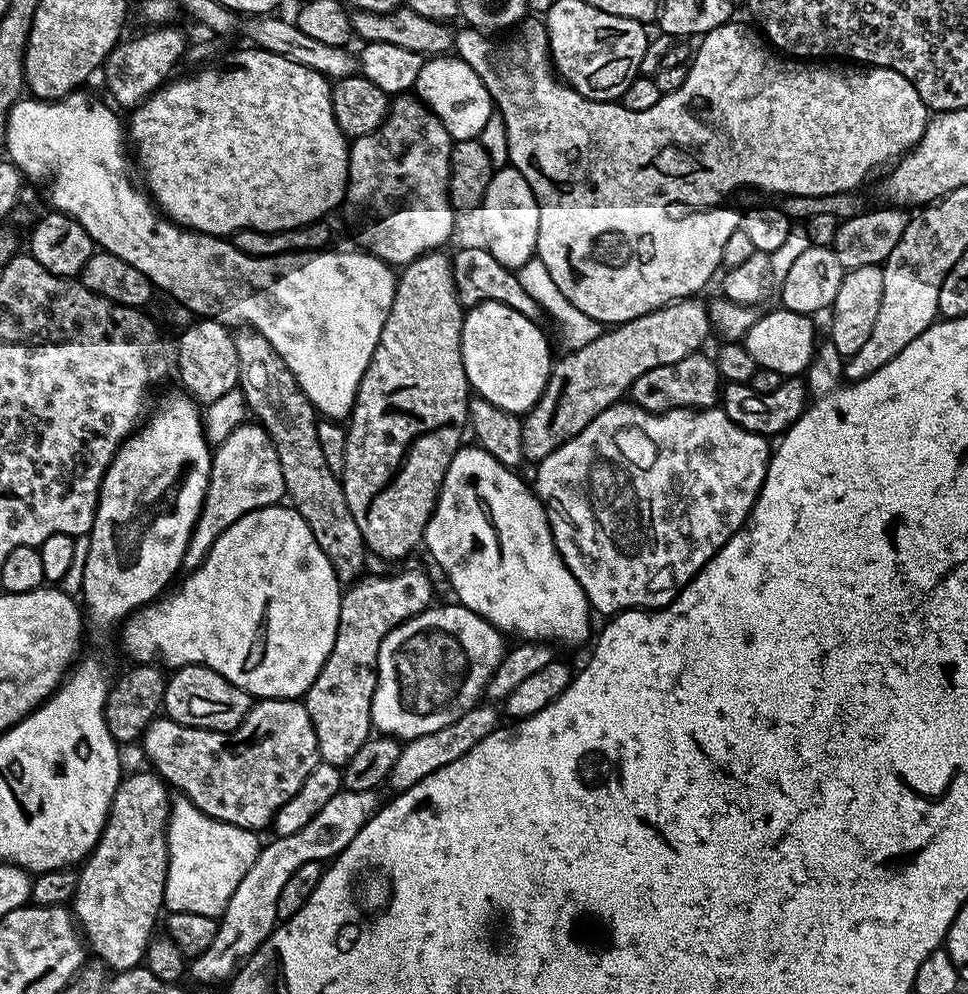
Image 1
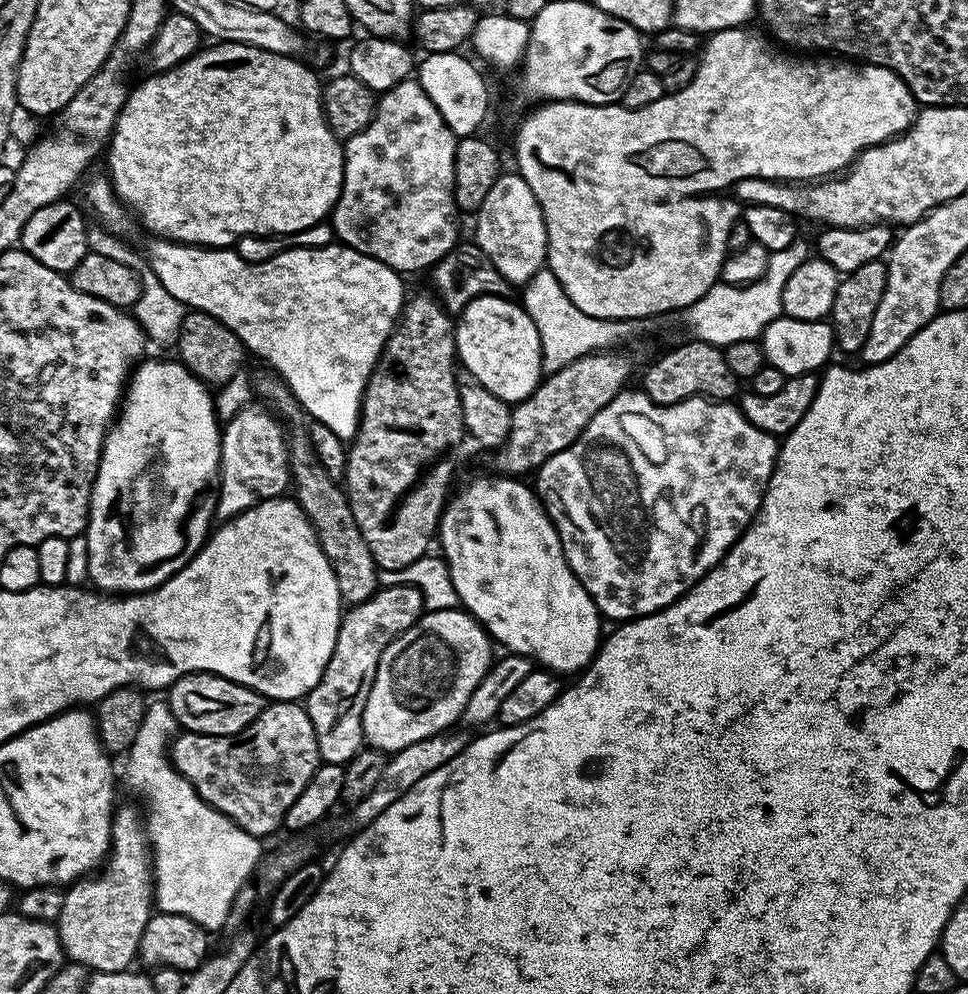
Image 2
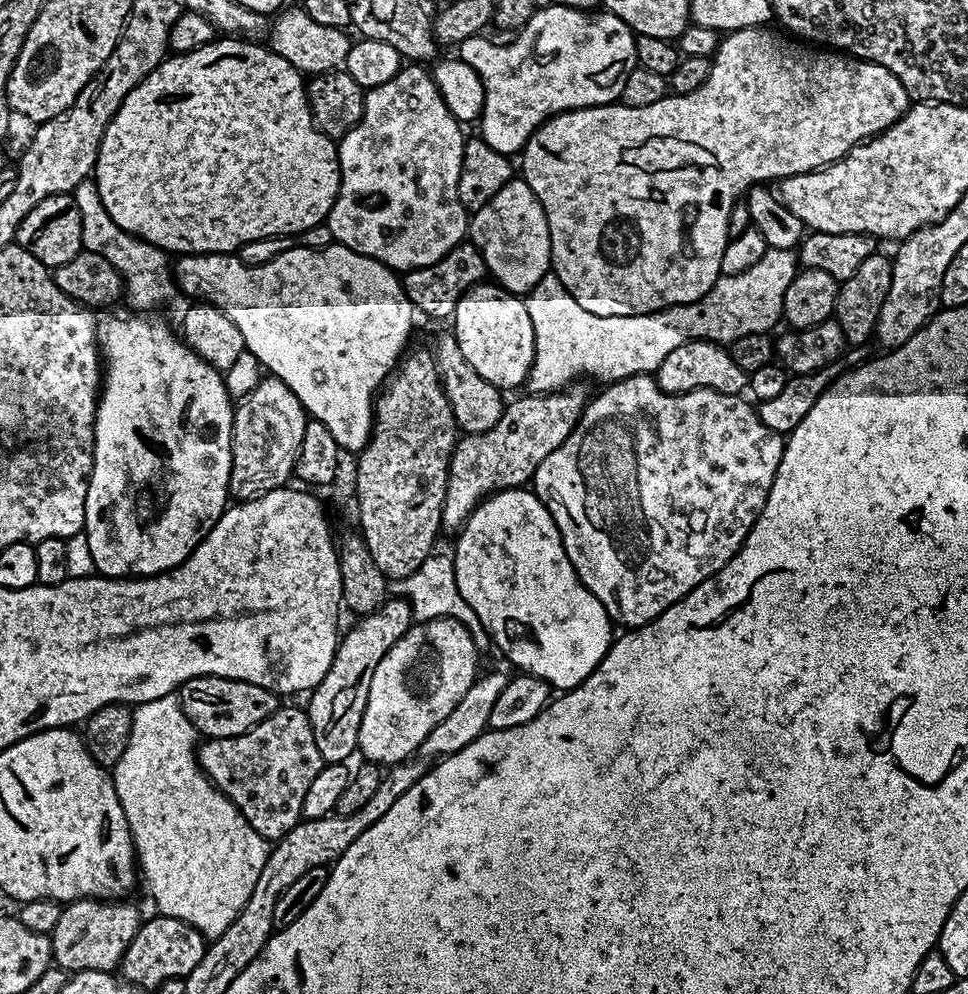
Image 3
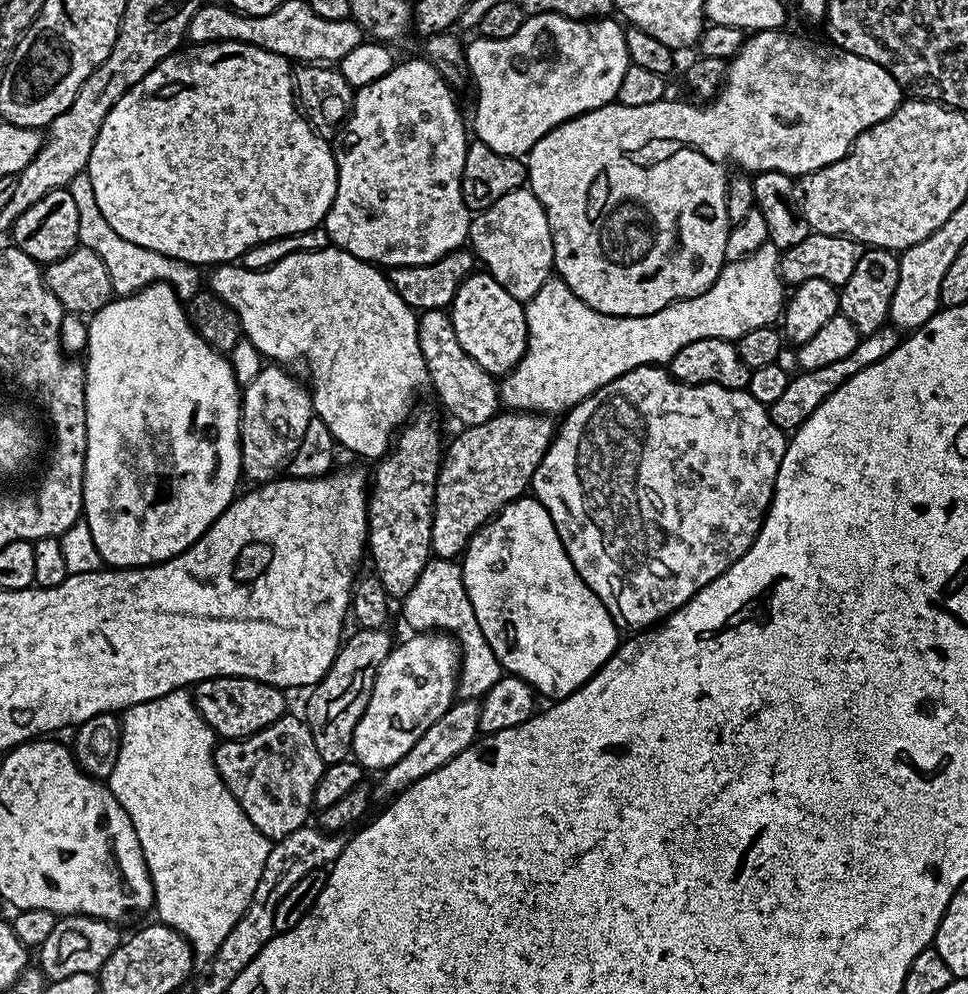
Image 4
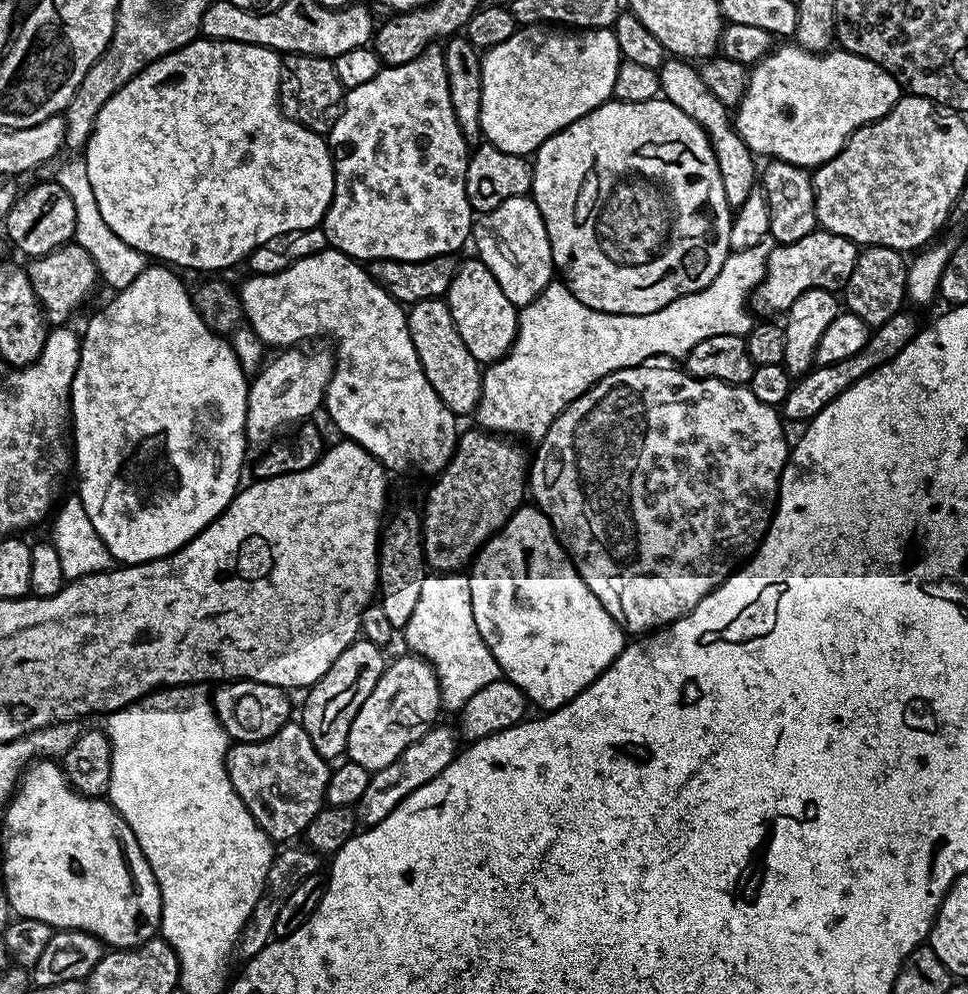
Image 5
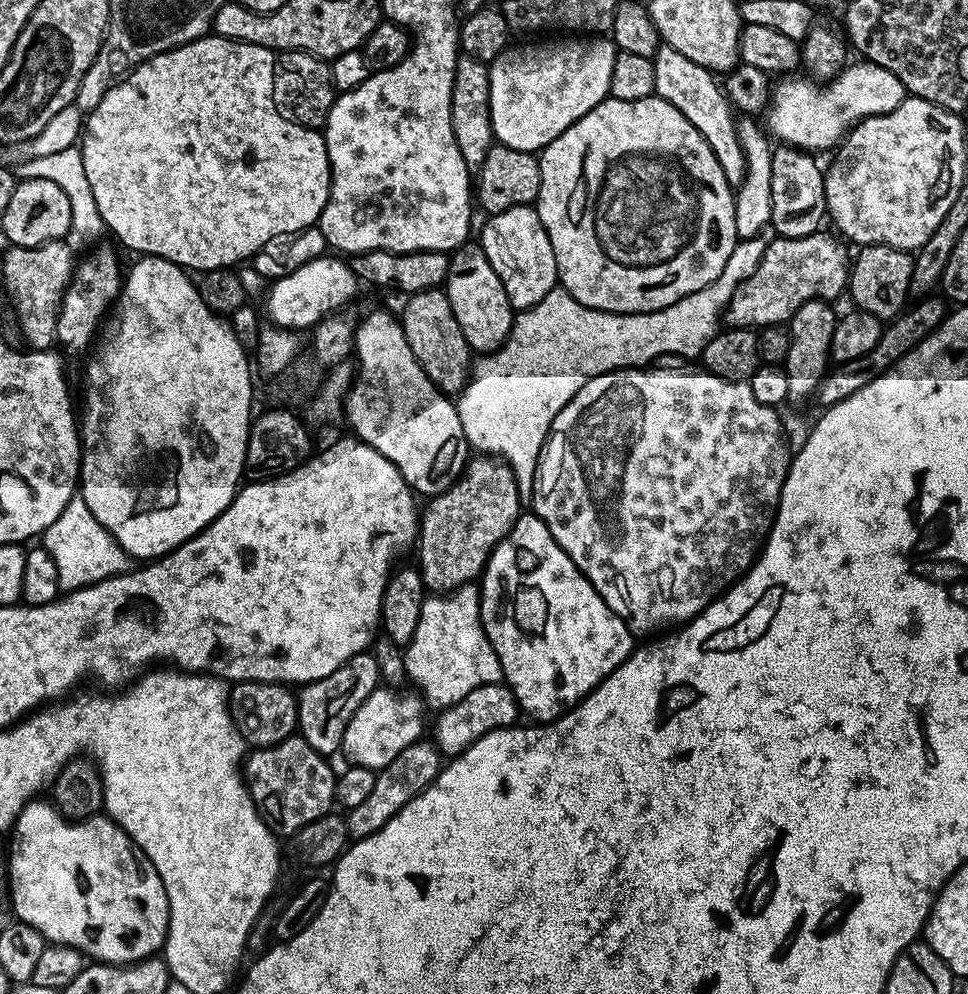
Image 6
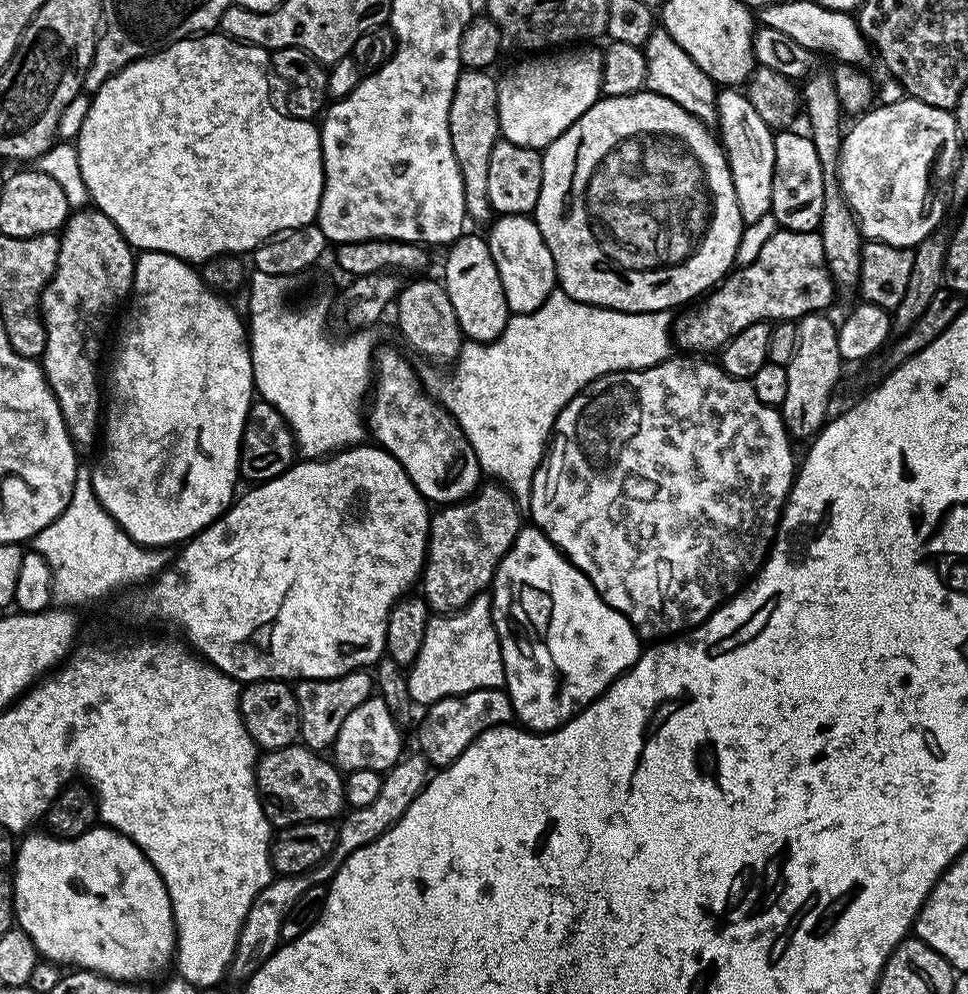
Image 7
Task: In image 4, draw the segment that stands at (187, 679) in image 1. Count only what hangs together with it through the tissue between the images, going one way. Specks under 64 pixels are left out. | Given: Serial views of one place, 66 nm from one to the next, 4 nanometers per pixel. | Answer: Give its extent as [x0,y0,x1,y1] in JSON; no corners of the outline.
[194,676,286,740]

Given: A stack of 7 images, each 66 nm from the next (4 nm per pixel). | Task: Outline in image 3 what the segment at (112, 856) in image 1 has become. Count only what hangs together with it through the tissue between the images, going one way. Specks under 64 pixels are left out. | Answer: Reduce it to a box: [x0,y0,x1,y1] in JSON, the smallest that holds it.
[52,898,142,973]

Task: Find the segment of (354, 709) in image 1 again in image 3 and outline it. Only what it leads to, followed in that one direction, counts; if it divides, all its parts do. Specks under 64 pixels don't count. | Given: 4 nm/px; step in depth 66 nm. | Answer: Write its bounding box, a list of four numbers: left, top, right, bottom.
[306,598,412,764]

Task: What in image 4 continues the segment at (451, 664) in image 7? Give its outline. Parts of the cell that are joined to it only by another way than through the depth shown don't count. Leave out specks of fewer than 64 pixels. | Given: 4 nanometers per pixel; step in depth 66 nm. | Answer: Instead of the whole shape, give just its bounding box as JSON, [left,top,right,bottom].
[402,558,504,700]

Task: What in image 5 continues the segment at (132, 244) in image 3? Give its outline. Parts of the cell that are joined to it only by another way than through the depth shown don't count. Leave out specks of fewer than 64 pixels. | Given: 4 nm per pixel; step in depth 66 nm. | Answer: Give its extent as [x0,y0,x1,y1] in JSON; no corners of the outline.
[54,158,146,291]

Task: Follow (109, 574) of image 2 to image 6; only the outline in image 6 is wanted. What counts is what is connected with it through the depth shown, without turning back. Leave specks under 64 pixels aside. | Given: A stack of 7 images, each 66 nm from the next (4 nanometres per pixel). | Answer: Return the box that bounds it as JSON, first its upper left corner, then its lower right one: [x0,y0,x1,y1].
[78,255,254,562]

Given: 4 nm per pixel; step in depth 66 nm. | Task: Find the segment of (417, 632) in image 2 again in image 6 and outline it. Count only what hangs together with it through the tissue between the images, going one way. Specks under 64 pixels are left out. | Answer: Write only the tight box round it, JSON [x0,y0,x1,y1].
[342,686,426,770]

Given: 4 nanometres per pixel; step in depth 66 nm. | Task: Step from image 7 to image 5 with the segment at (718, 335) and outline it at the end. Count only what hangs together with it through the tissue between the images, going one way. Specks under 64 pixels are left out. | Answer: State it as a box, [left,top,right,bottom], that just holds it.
[751,230,858,314]

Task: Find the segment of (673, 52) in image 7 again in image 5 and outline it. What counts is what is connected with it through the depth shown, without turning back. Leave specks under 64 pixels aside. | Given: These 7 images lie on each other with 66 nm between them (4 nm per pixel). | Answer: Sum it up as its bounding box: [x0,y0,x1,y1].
[660,58,758,210]

